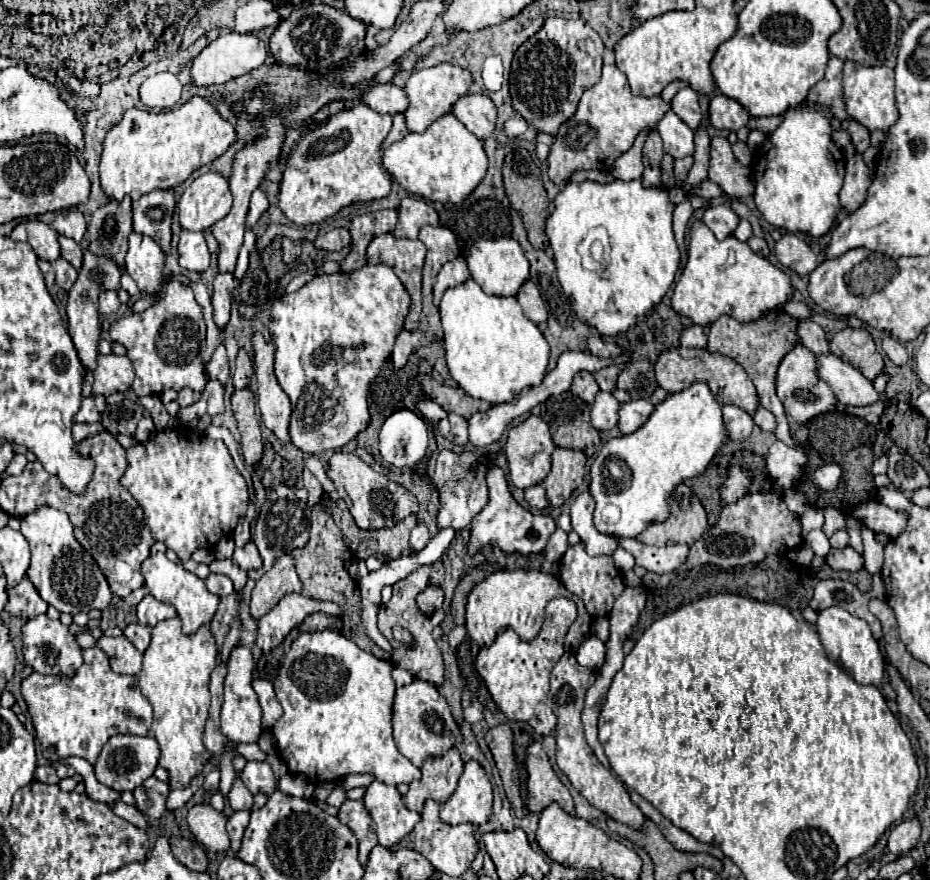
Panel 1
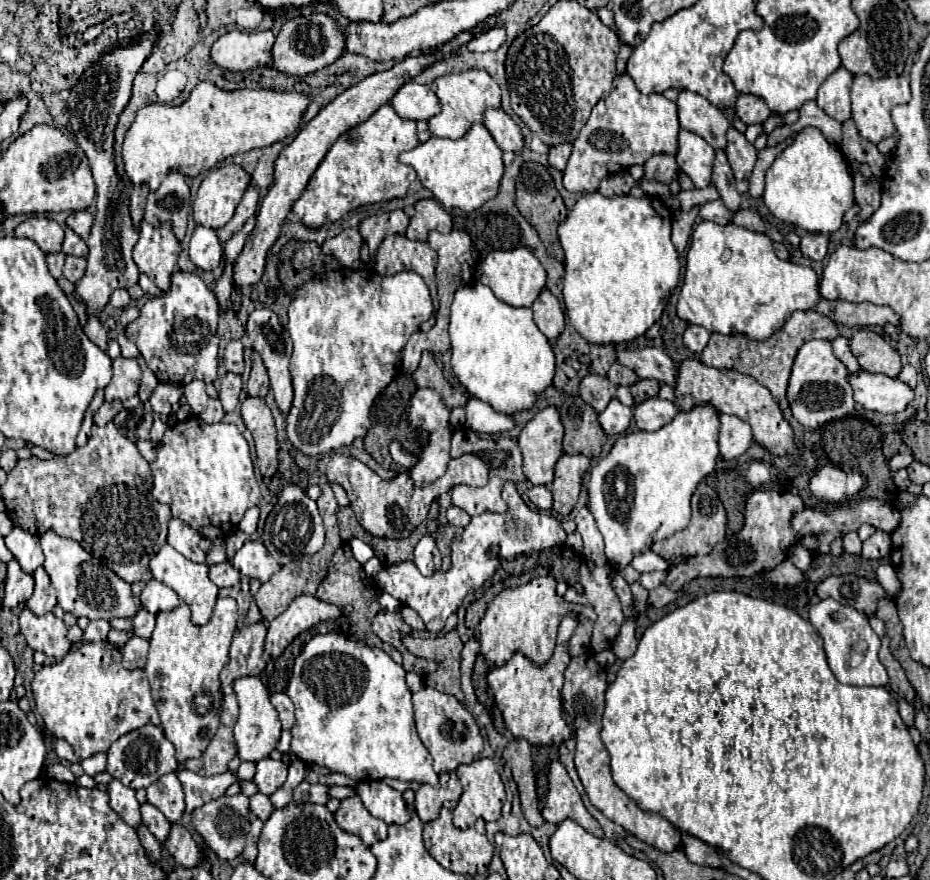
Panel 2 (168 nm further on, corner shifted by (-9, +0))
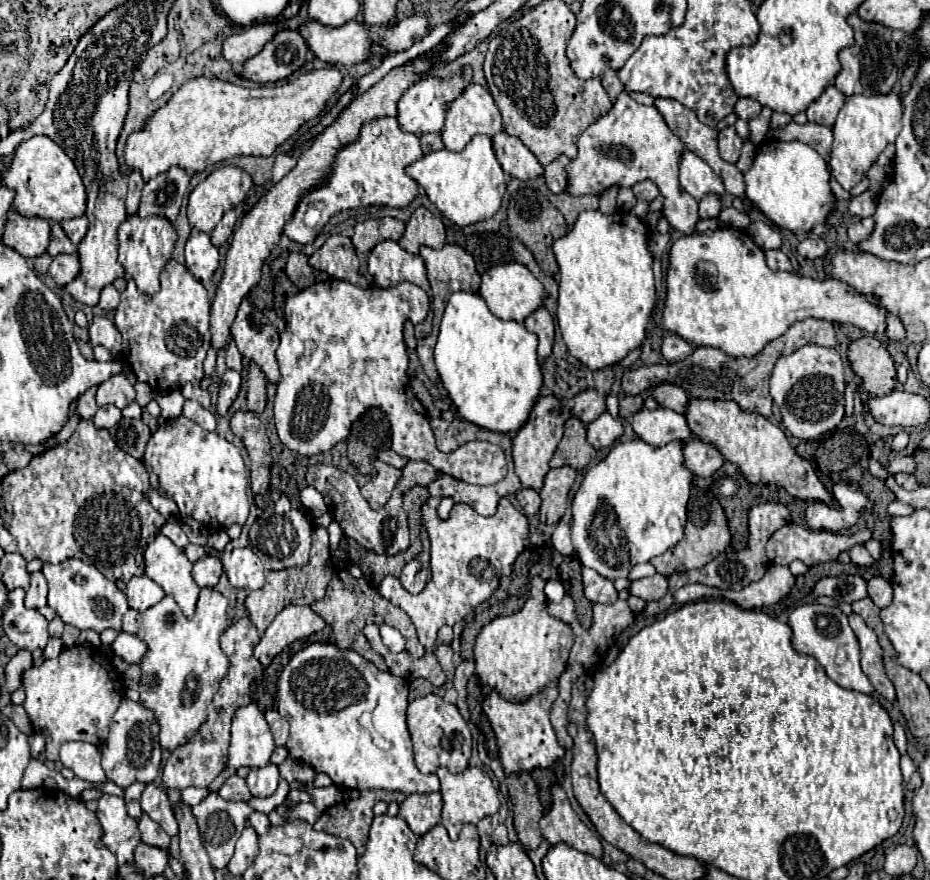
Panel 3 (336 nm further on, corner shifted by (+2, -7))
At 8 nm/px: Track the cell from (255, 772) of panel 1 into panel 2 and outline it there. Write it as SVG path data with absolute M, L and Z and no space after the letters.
M263 758L257 762L257 772L253 782L257 784L259 792L271 796L277 788L283 786L285 778L287 778L287 764L283 764L281 760Z

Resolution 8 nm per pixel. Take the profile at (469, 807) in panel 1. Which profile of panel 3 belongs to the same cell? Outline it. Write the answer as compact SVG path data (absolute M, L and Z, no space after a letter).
M440 767L438 771L438 777L440 777L440 793L442 793L442 825L448 829L448 835L452 841L458 839L458 833L464 825L468 823L478 823L480 819L488 817L488 815L494 815L498 813L498 807L500 807L500 801L498 801L498 791L496 787L492 785L492 779L478 767L468 767L466 771L462 773L456 773L452 775L446 767Z

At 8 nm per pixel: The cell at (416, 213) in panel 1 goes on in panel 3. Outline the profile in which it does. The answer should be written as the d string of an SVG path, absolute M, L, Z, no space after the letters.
M418 207L410 221L406 223L404 237L398 241L402 249L408 253L418 253L422 245L432 247L432 249L442 249L446 243L446 233L444 233L444 223L440 217L432 215L426 207Z

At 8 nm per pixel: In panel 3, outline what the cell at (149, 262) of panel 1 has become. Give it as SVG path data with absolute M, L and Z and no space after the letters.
M134 213L124 223L120 223L120 227L118 227L118 263L124 267L126 273L132 275L132 279L136 281L136 287L142 293L156 293L156 289L160 289L158 277L160 277L160 271L164 269L164 265L172 257L176 237L178 237L176 229L166 217L158 217L158 215L140 217L138 213Z

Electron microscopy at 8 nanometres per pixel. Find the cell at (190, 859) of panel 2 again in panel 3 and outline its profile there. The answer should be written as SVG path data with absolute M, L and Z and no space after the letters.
M142 813L142 817L138 819L138 829L142 833L144 843L148 843L148 845L164 845L164 849L170 847L170 837L146 813Z

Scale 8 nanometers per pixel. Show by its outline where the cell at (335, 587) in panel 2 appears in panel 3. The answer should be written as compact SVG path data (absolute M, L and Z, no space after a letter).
M344 569L334 573L334 577L332 577L332 581L330 581L330 585L328 585L326 597L320 599L320 601L316 601L316 603L312 605L312 609L332 627L336 645L338 645L340 649L354 649L354 651L358 651L364 659L372 661L372 663L374 663L378 669L382 669L382 671L388 669L386 663L384 663L384 659L382 659L376 651L372 651L368 639L366 639L364 633L362 633L362 629L364 629L366 623L376 623L376 625L386 623L386 625L390 625L390 627L396 627L396 629L404 635L404 639L406 639L406 651L408 651L412 657L418 657L418 659L420 659L420 657L424 655L424 651L426 651L426 649L420 645L418 637L416 637L416 629L414 629L410 617L408 617L400 607L396 607L396 605L392 605L390 601L386 601L384 597L380 597L378 591L372 589L370 583L368 583L364 577L362 577L362 579L354 579L354 577L352 577L348 571L344 571Z

